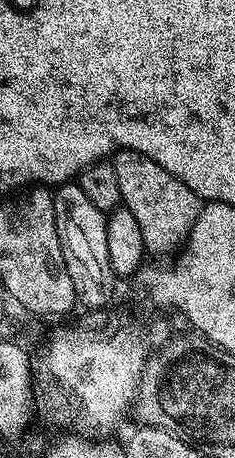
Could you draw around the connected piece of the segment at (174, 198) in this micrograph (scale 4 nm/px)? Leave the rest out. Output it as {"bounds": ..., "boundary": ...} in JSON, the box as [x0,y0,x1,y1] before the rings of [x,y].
{"bounds":[110,151,201,256],"boundary":[[[117,151],[110,160],[113,173],[121,184],[122,206],[137,217],[141,228],[141,237],[145,237],[145,249],[152,256],[178,252],[187,242],[189,233],[197,221],[201,210],[201,200],[185,181],[177,181],[173,173],[165,173],[157,161],[145,157],[136,151]]]}

